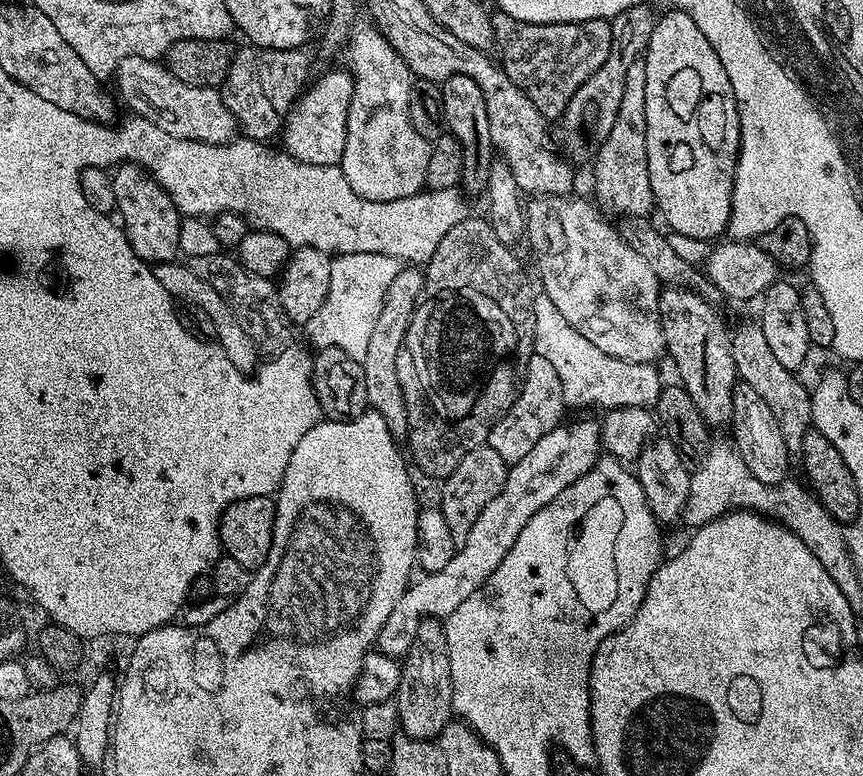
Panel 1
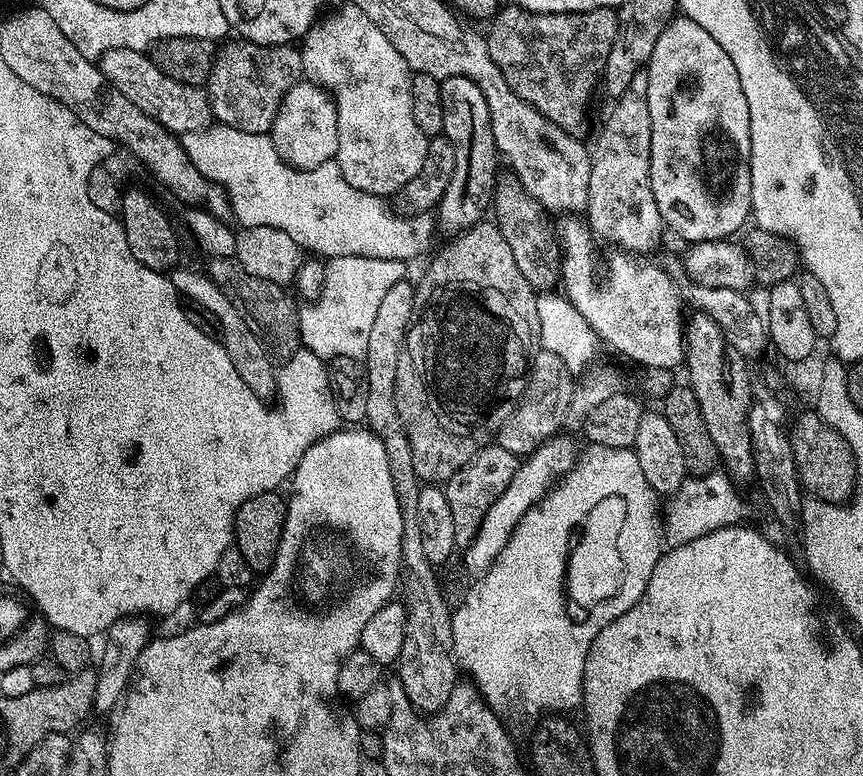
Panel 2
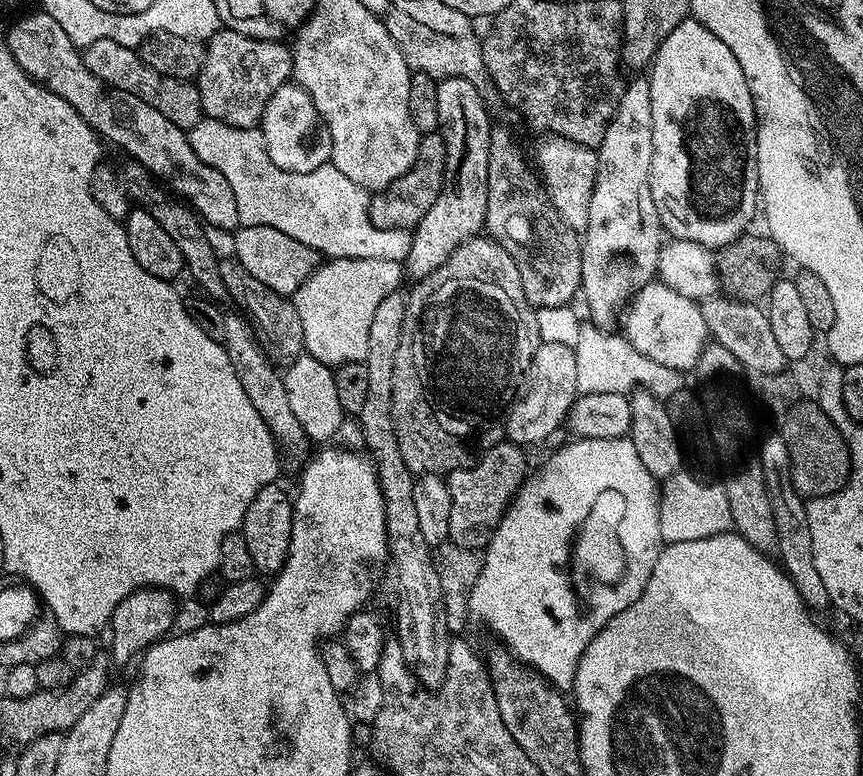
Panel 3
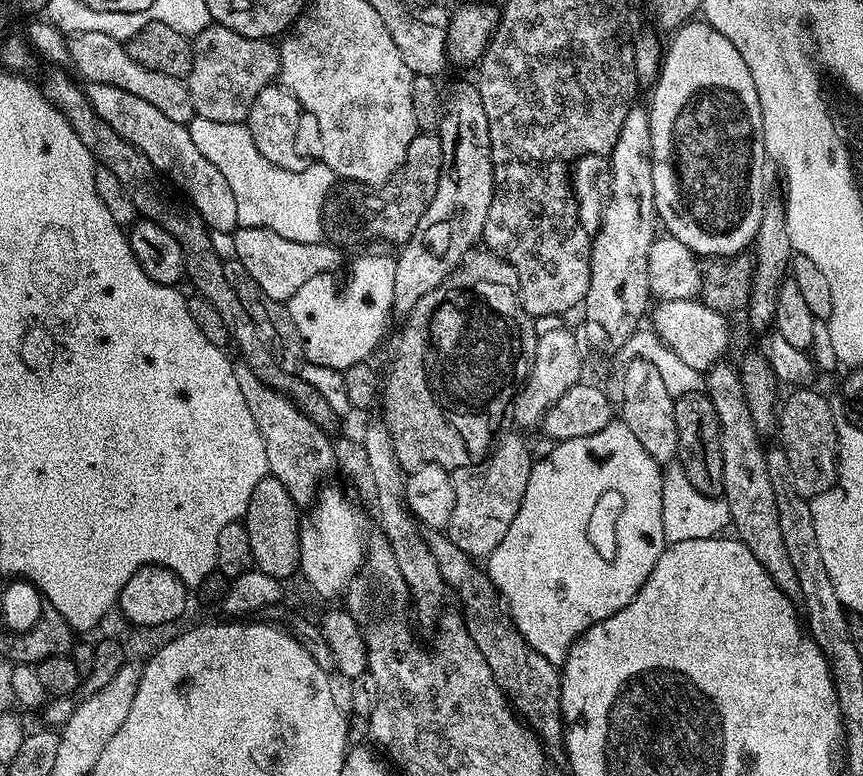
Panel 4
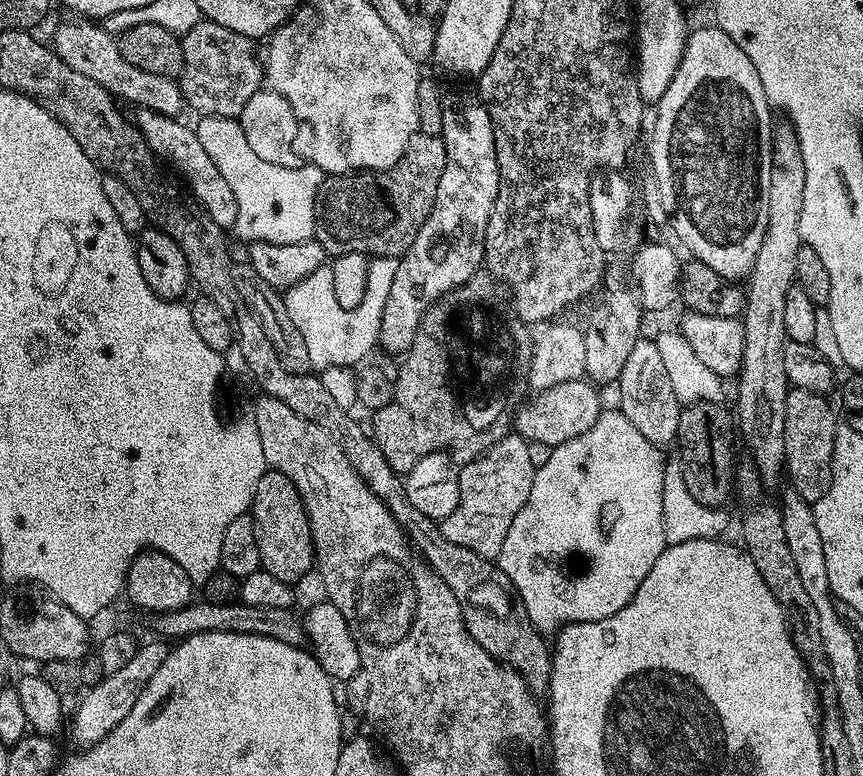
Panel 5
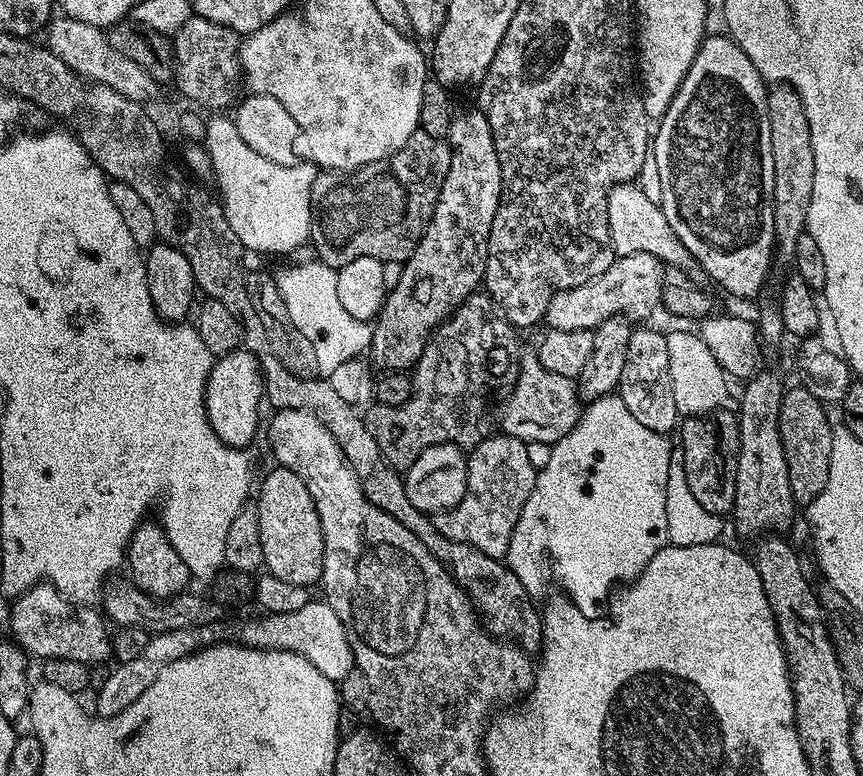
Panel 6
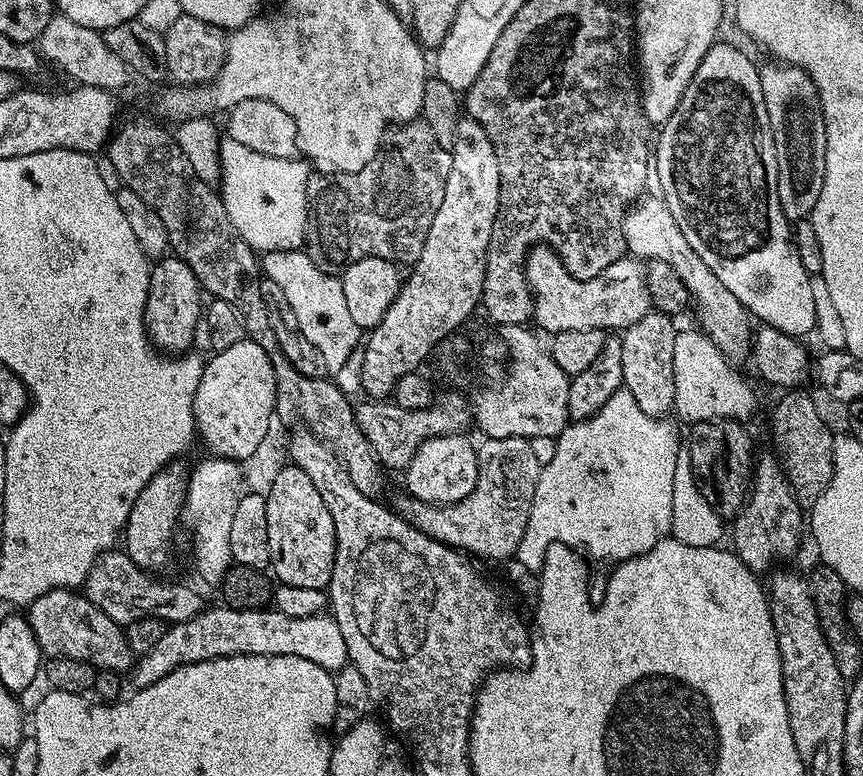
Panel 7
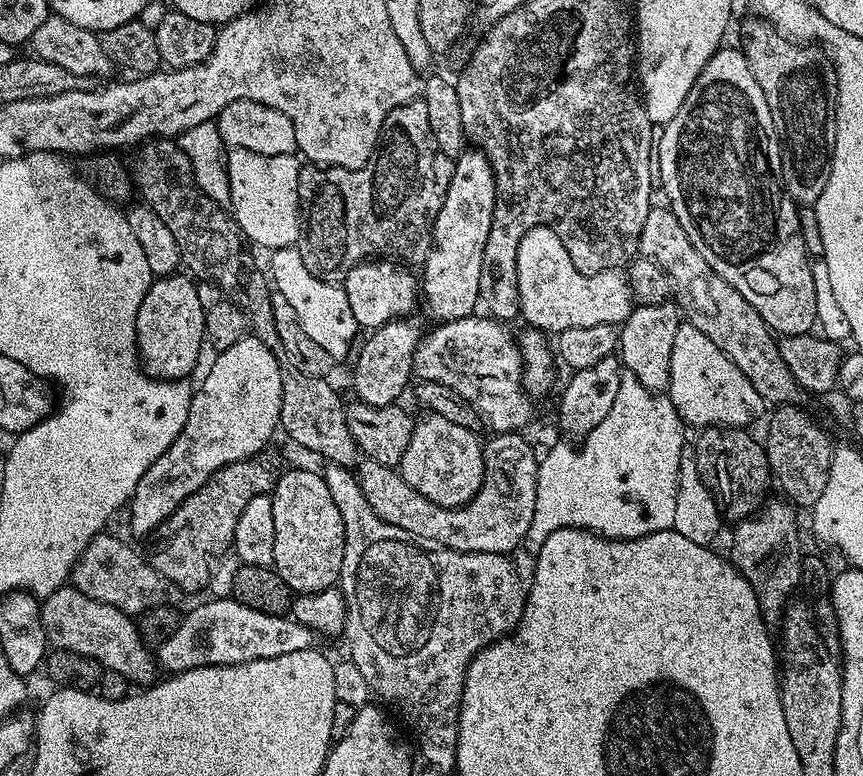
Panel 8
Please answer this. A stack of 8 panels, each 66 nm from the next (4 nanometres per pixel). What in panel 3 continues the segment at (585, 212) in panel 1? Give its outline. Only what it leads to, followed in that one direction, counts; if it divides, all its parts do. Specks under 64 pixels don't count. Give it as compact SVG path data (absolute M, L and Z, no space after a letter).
M659 282L647 284L636 291L623 313L622 332L635 350L646 358L681 374L687 373L687 368L688 371L695 369L705 344L710 340L700 304L686 298L686 294L678 294L678 290Z

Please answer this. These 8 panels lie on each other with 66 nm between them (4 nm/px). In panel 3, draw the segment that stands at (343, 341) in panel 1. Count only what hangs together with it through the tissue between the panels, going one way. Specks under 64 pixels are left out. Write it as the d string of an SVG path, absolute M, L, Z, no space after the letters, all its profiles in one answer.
M378 258L325 259L310 279L305 280L295 296L291 297L292 305L298 310L298 318L302 318L305 353L329 366L364 361L370 342L370 321L374 318L374 310L378 310L382 298L401 287L400 272L402 276L401 262L386 262Z

